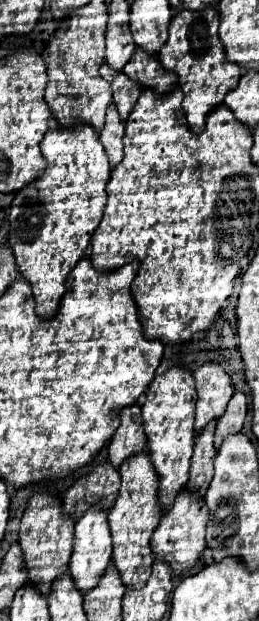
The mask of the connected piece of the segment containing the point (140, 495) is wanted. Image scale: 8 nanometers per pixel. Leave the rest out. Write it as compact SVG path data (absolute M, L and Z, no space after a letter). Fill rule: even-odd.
M138 452L126 458L120 466L120 474L122 474L122 486L114 506L108 512L108 522L114 542L112 558L114 558L114 566L120 572L122 582L128 588L136 588L136 586L140 588L150 576L150 566L154 562L150 538L162 516L162 506L158 502L158 474L154 470L148 452Z

